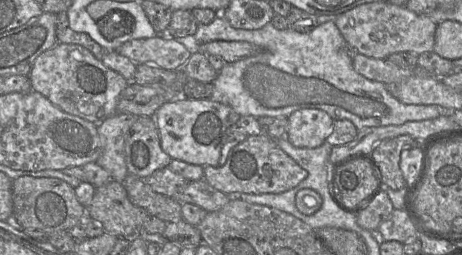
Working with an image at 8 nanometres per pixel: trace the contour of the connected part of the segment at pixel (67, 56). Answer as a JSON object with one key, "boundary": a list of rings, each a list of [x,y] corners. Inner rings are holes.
{"boundary":[[[60,42],[35,59],[28,77],[33,91],[41,93],[64,112],[96,124],[117,113],[116,106],[118,99],[130,83],[121,74],[105,66],[87,48],[78,44]]]}

